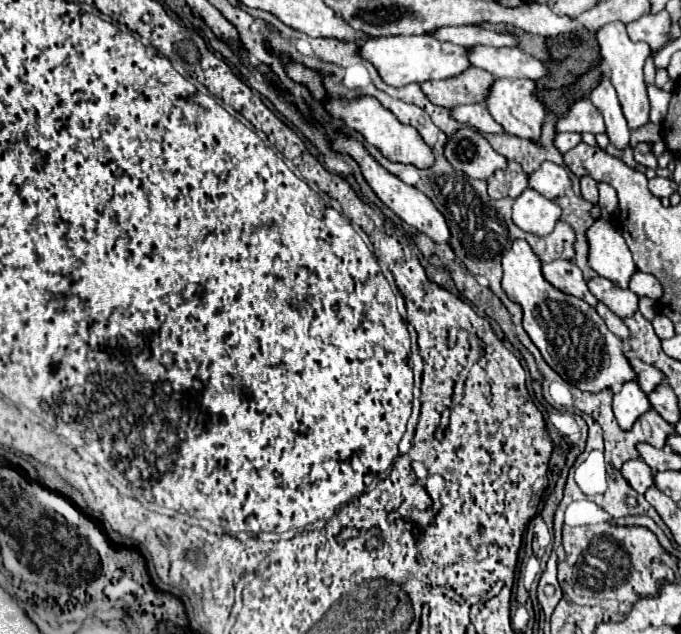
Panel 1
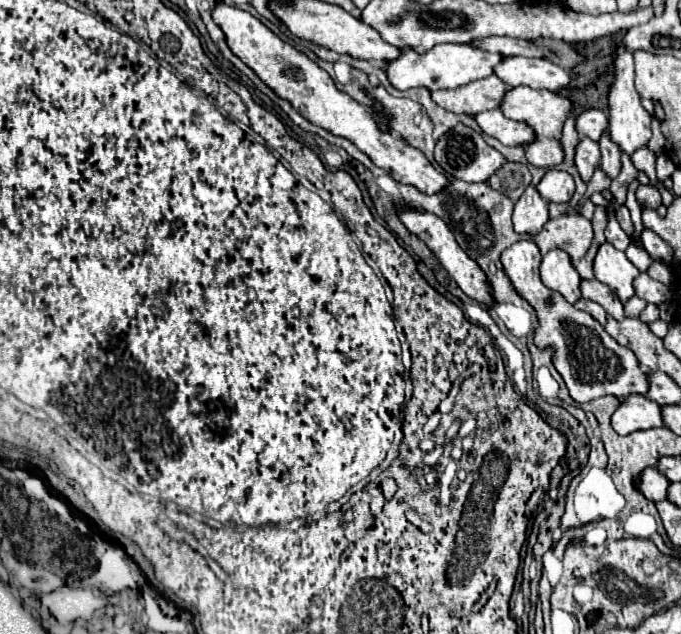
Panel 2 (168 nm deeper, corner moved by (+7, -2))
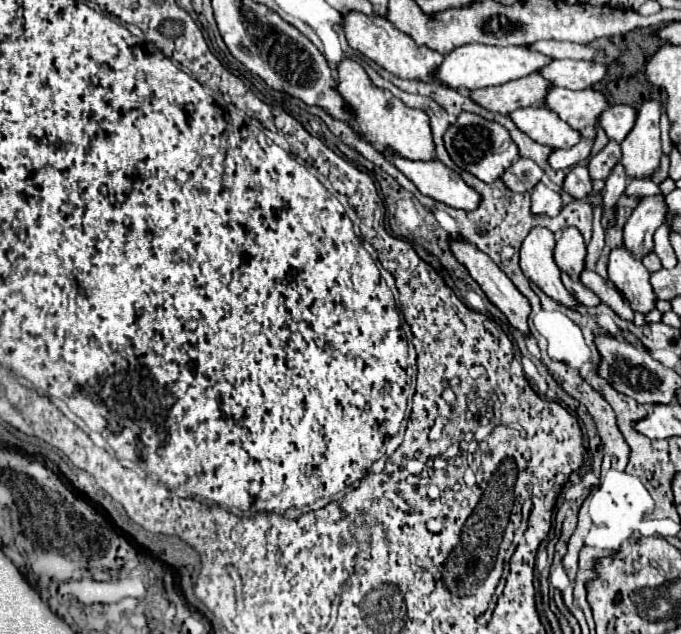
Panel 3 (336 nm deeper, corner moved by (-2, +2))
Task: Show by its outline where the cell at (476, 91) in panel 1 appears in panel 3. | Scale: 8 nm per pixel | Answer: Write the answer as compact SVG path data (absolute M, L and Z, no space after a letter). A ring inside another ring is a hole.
M530 74L500 86L470 90L468 94L470 94L470 100L476 102L478 106L506 116L512 110L522 106L542 106L548 86L550 82L546 82L540 74Z

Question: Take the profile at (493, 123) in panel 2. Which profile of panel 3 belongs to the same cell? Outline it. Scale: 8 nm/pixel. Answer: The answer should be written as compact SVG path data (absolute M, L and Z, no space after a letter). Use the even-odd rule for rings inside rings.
M540 106L518 108L508 116L526 136L550 148L572 148L580 138L580 134L566 126L554 112Z

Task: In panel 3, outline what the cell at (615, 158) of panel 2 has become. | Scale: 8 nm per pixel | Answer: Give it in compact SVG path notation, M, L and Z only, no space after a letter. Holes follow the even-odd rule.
M618 162L614 166L612 174L606 178L606 186L602 192L602 208L604 208L604 216L608 218L608 224L614 224L614 204L626 188L626 180L628 180L628 176L624 172L624 166Z

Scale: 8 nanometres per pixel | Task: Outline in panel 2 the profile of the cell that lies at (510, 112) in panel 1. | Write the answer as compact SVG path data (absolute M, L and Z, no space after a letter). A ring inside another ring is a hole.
M517 86L517 88L509 90L501 104L501 110L507 118L527 122L535 130L537 138L535 138L535 142L525 146L525 154L527 154L527 160L539 168L557 166L563 162L565 152L561 150L561 130L563 130L565 118L571 114L571 108L573 108L573 102L569 98L553 94L549 90L535 90L535 88L527 88L527 86Z

